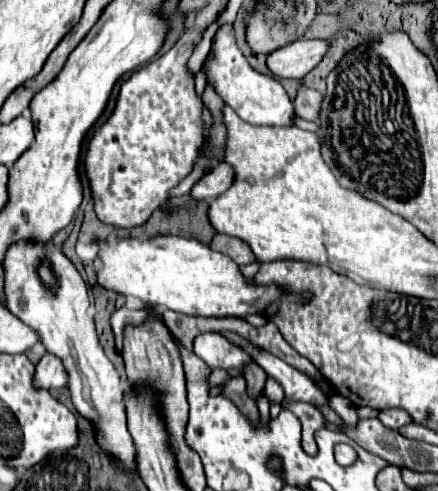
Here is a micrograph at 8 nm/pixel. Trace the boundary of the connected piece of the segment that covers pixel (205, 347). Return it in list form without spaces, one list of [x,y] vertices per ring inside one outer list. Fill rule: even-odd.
[[[207,331],[195,337],[193,343],[193,351],[197,353],[197,357],[201,357],[205,363],[209,363],[209,367],[213,369],[235,369],[241,375],[245,373],[245,367],[249,363],[255,363],[255,359],[247,353],[247,349],[231,343],[227,337],[223,337],[221,333],[215,331]]]

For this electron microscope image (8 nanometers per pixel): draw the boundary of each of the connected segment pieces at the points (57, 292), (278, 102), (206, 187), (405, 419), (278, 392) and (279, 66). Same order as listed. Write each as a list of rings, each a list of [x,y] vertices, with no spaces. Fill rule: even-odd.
[[[17,241],[13,243],[3,259],[5,271],[5,295],[7,307],[25,325],[35,329],[47,351],[63,359],[69,373],[69,389],[75,409],[89,417],[97,431],[99,445],[119,459],[119,467],[131,471],[135,465],[135,447],[127,431],[127,415],[123,405],[123,385],[113,363],[105,357],[93,317],[89,315],[89,295],[87,283],[75,269],[75,265],[65,257],[65,253],[55,247],[53,241]],[[47,259],[55,273],[55,287],[45,287],[39,277],[41,261]]]
[[[223,25],[217,31],[215,59],[207,67],[207,83],[213,83],[221,99],[251,125],[295,125],[295,109],[291,97],[275,77],[263,75],[247,63],[235,45],[235,39],[231,37],[231,25]]]
[[[217,165],[211,173],[207,173],[201,181],[197,181],[191,189],[191,195],[195,199],[213,199],[219,197],[221,193],[225,193],[225,189],[229,189],[229,185],[233,185],[233,167],[231,165]]]
[[[385,409],[379,413],[379,421],[389,429],[399,429],[399,427],[411,423],[413,419],[403,409]]]
[[[267,375],[267,381],[265,384],[265,394],[270,402],[277,402],[279,404],[285,397],[281,385],[270,375]]]
[[[303,39],[289,43],[267,57],[267,67],[275,77],[301,79],[305,77],[329,51],[329,41],[325,39]]]

